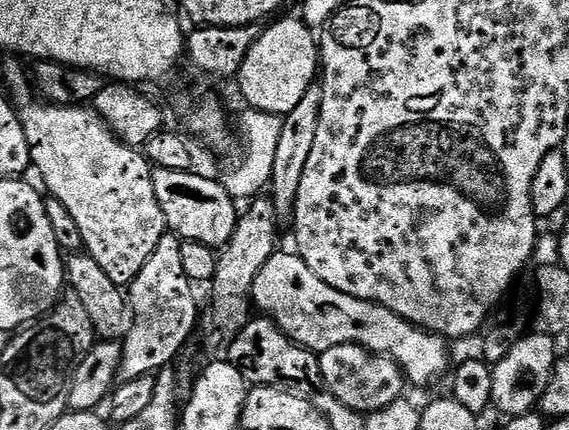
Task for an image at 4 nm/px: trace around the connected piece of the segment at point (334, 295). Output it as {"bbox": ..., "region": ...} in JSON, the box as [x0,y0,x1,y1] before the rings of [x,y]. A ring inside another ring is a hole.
{"bbox":[251,253,450,386],"region":[[[273,253],[271,260],[259,268],[251,302],[294,342],[314,352],[336,346],[361,346],[397,363],[406,379],[417,386],[429,386],[439,381],[445,373],[445,377],[450,373],[449,350],[445,347],[448,345],[441,335],[422,330],[420,326],[413,325],[379,304],[347,296],[331,288],[331,284],[323,284],[323,280],[319,280],[319,276],[307,268],[300,254],[281,253]]]}

